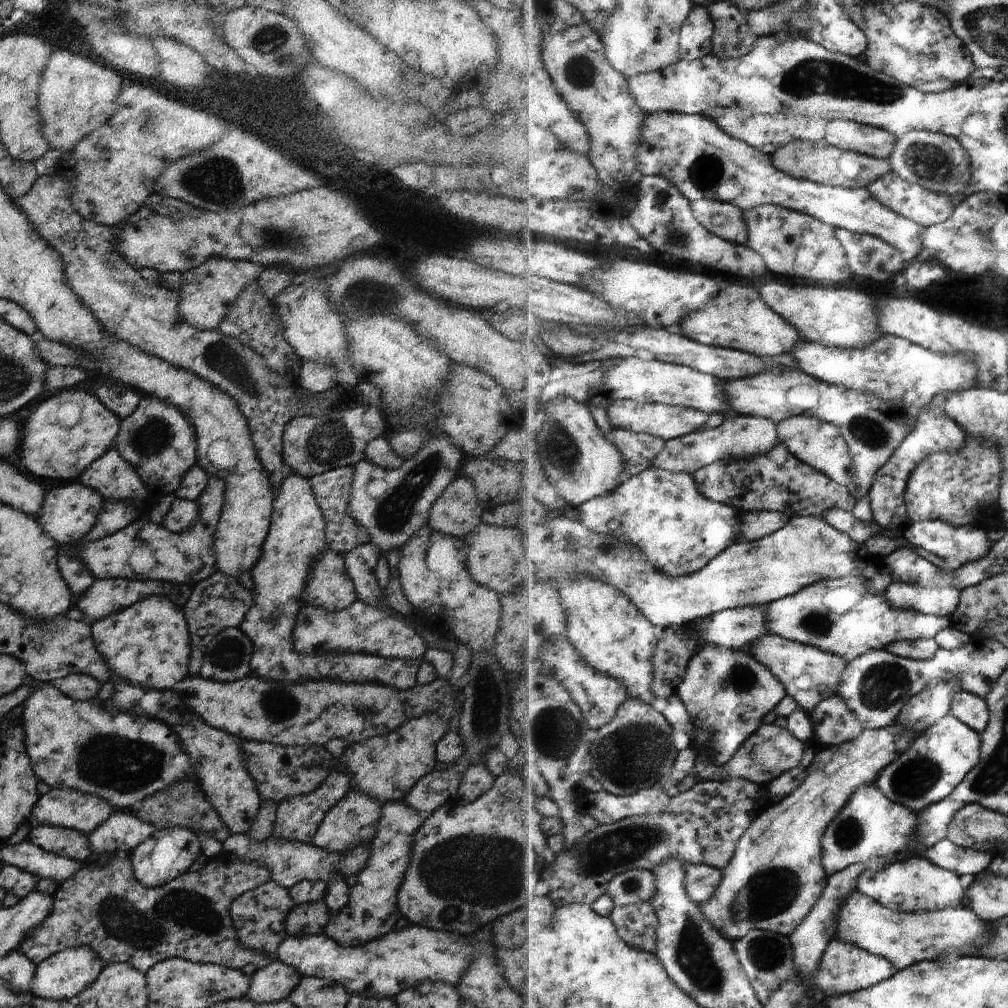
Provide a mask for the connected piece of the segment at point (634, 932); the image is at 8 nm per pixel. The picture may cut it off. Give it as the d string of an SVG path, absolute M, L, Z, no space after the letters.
M651 901L617 906L611 917L628 944L657 954L660 917Z

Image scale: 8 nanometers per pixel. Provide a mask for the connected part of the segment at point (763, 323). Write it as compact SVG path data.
M732 284L730 290L724 290L720 296L714 296L714 300L710 300L706 308L701 308L694 313L694 316L690 316L690 320L686 320L684 324L686 334L704 344L738 348L759 357L776 356L784 352L792 353L794 347L798 346L802 340L801 332L766 304L758 292L756 292L756 298L750 302L750 292L752 292L752 286Z

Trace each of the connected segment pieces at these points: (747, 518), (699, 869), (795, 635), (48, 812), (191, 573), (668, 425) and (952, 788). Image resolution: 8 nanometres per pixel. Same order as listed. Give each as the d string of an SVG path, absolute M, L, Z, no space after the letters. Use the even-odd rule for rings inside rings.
M752 511L743 513L740 520L741 534L738 540L757 541L781 531L791 518L776 511Z
M693 864L689 868L689 875L686 876L686 888L690 896L698 904L709 903L717 895L722 881L725 879L725 872L712 865Z
M846 575L822 579L804 587L797 595L772 603L769 627L787 639L814 645L853 661L868 654L868 650L886 649L900 641L936 639L942 630L948 628L948 618L896 608L887 595L870 594L860 576Z
M62 787L50 789L47 794L41 795L34 808L31 809L27 824L32 829L44 825L55 825L56 827L74 829L88 836L103 822L106 822L114 811L113 806L103 798Z
M211 475L207 480L206 488L198 497L199 517L190 530L181 533L173 533L162 524L151 521L144 522L139 518L126 525L122 530L102 539L85 539L78 544L78 548L68 547L59 551L72 552L90 569L96 579L111 579L122 577L125 579L150 579L153 581L169 582L172 584L198 584L200 580L208 578L216 572L216 560L214 560L214 535L216 522L220 518L220 495L225 492L225 482Z
M634 400L613 402L609 408L609 415L616 429L622 428L637 433L653 434L665 438L667 441L688 436L694 430L704 428L708 424L708 416L710 416L710 414L706 414L702 410L694 410L694 408L680 408L680 406L664 403L640 404Z
M950 714L920 734L908 752L900 755L876 781L890 797L920 812L926 806L950 798L982 760L983 733Z

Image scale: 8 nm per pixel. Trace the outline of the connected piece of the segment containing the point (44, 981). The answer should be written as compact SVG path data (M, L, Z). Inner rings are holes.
M81 946L61 950L37 964L29 992L34 997L53 1001L74 1000L98 978L104 965L105 962L90 947Z

